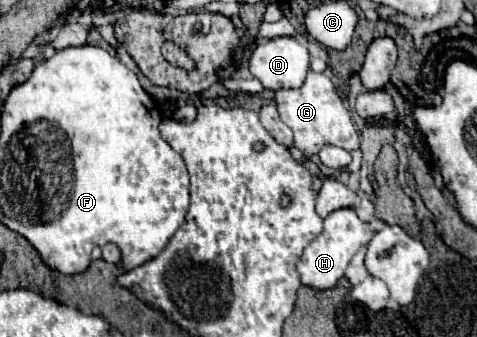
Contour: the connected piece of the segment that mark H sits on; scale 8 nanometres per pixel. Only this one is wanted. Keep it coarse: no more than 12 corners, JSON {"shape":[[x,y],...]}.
{"shape":[[349,208],[325,218],[297,262],[301,282],[333,288],[373,238]]}

